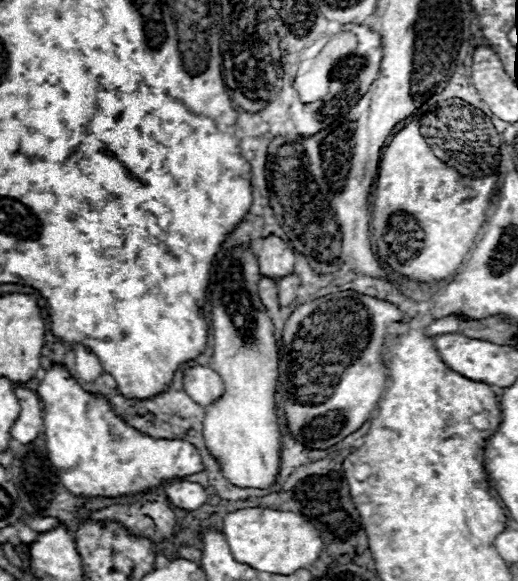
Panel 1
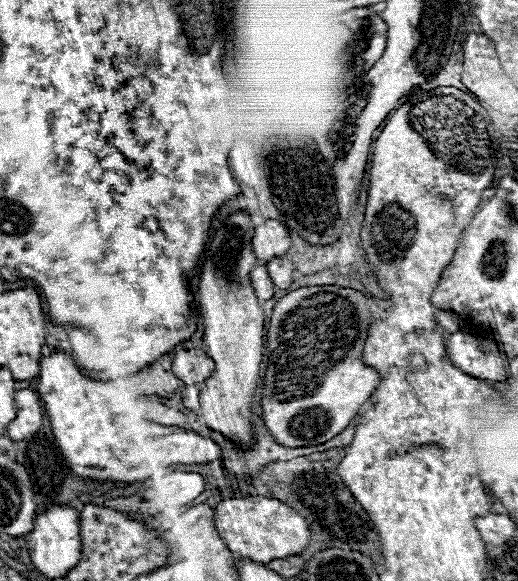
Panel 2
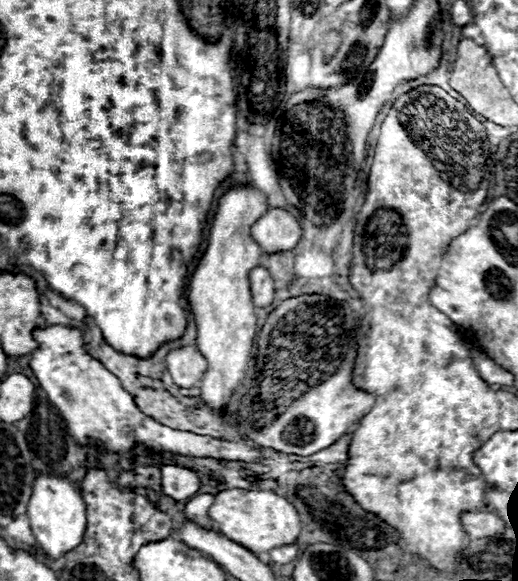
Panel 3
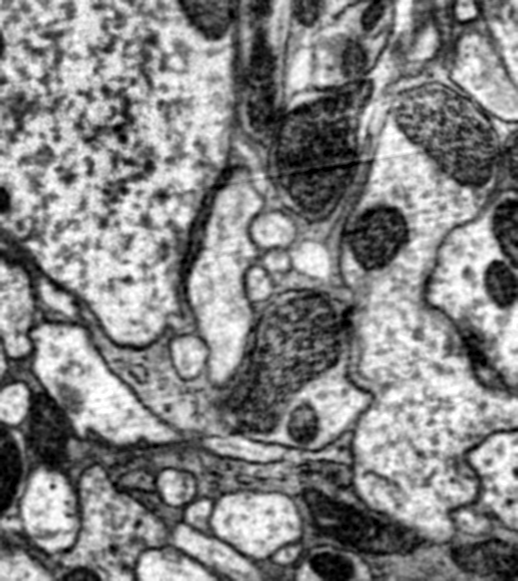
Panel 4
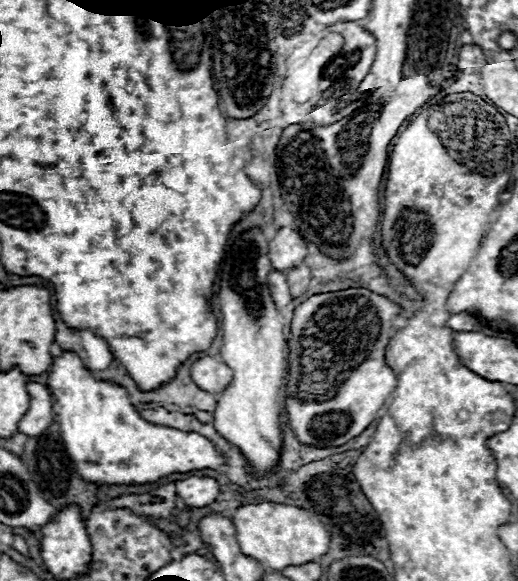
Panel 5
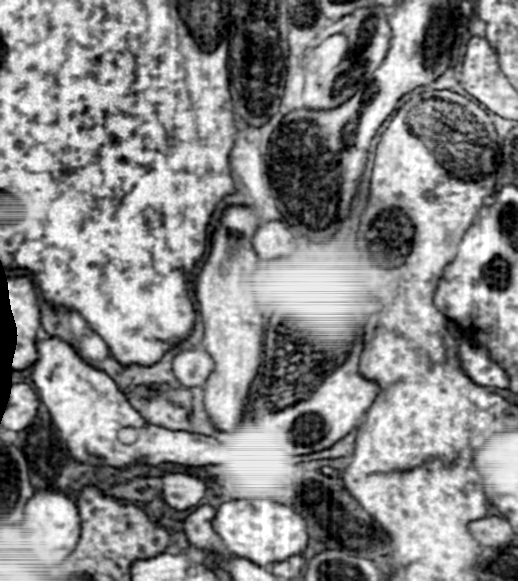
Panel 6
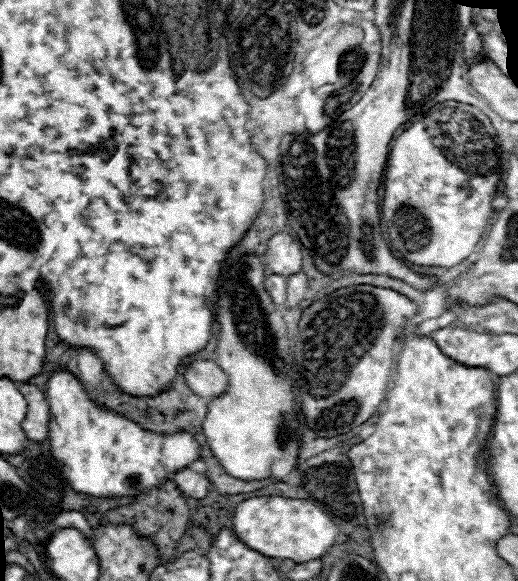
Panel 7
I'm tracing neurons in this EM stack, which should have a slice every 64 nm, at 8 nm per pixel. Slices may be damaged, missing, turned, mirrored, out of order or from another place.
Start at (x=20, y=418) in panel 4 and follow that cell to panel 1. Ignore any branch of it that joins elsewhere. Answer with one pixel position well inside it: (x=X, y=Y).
(x=28, y=427)

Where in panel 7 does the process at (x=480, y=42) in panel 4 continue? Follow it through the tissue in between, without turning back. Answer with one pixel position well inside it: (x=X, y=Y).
(x=487, y=78)

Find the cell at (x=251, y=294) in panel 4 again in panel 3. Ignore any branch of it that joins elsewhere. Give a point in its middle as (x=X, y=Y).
(x=263, y=289)

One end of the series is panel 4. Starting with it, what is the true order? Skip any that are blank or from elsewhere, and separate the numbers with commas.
4, 3, 6, 2, 5, 1, 7

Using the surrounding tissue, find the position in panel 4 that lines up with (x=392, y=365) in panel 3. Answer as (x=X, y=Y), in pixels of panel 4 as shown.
(x=390, y=360)

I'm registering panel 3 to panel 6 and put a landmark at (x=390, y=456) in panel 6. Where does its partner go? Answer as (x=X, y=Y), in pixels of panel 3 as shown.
(x=388, y=456)

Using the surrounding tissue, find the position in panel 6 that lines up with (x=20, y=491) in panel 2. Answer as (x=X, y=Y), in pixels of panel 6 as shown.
(x=17, y=485)

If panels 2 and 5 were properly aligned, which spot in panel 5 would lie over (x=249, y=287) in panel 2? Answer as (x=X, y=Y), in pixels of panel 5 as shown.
(x=264, y=290)

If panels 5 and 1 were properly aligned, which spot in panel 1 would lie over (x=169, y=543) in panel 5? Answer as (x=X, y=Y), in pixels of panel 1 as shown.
(x=157, y=546)

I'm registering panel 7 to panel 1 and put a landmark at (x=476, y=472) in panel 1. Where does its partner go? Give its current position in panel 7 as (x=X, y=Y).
(x=475, y=470)

